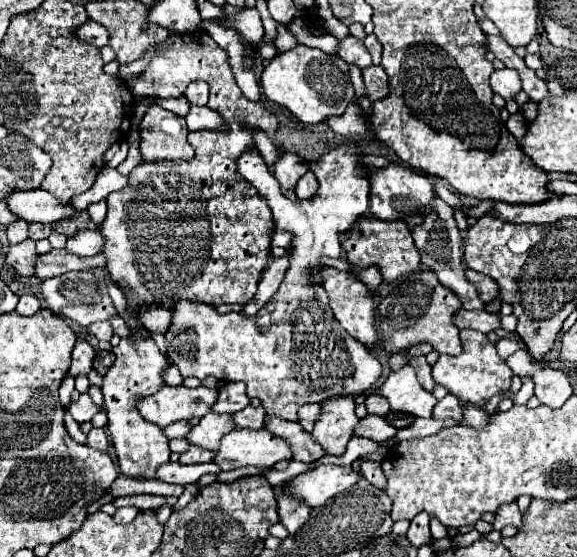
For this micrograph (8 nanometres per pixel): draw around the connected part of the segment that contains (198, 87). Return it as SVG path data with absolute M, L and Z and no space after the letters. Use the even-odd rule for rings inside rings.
M192 81L184 97L194 105L206 105L208 103L208 85L204 81Z

